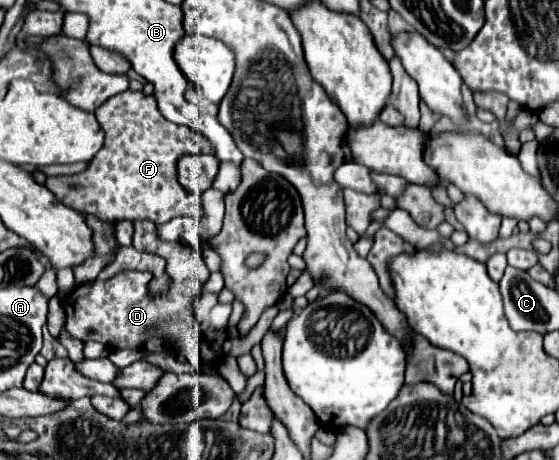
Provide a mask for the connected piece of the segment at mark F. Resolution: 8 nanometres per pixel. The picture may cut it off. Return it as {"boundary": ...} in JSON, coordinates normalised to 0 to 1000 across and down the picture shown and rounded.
{"boundary":[[[227,193],[216,207],[206,207],[202,215],[191,215],[174,241],[170,254],[177,272],[188,285],[188,311],[181,328],[159,350],[159,363],[134,380],[106,380],[106,385],[84,385],[81,407],[120,450],[163,463],[191,485],[206,485],[216,476],[270,476],[274,485],[295,485],[320,467],[345,467],[360,472],[363,459],[342,459],[342,446],[349,441],[345,424],[331,420],[331,411],[317,393],[317,346],[331,333],[381,333],[381,320],[367,302],[367,293],[352,293],[338,276],[324,276],[317,267],[302,267],[284,241],[281,220],[274,207],[259,207],[256,198]]]}

